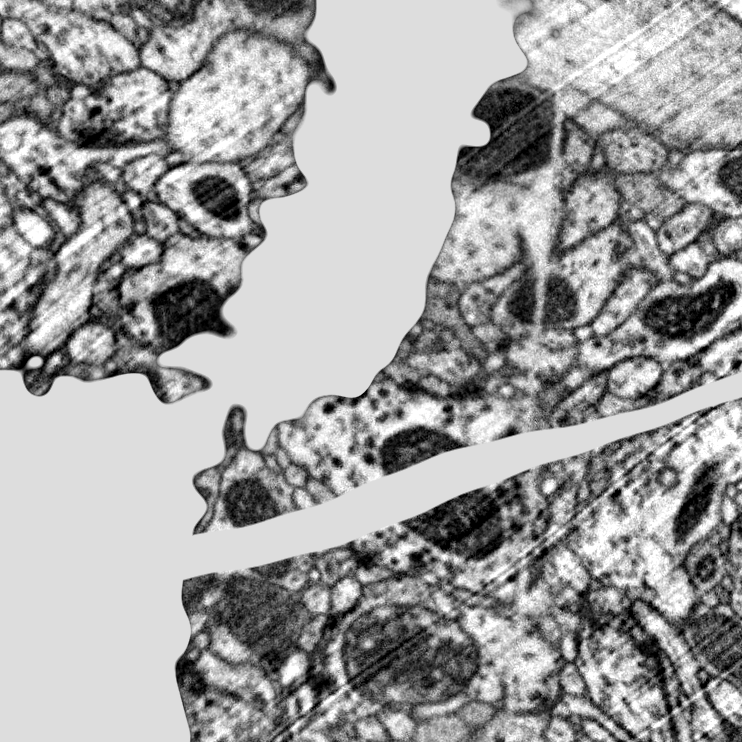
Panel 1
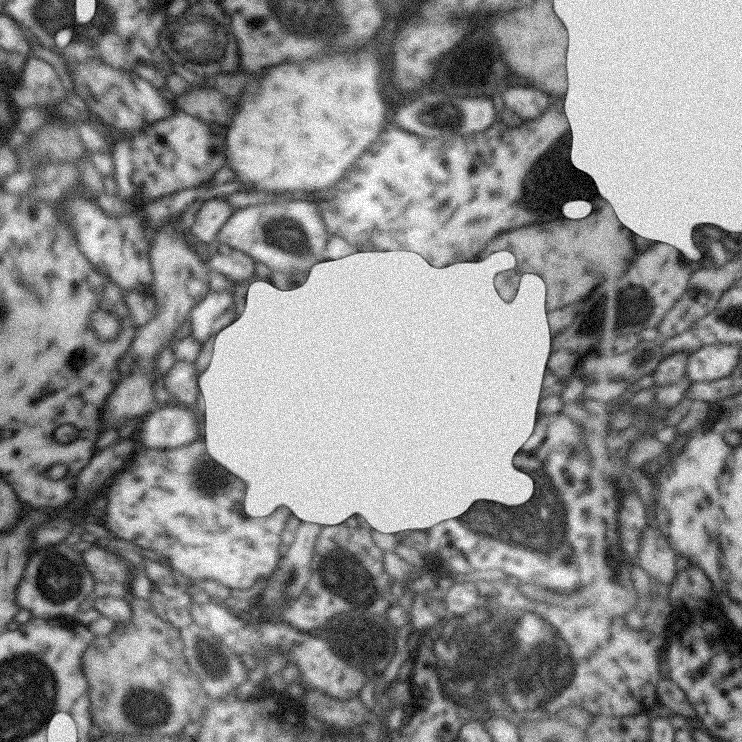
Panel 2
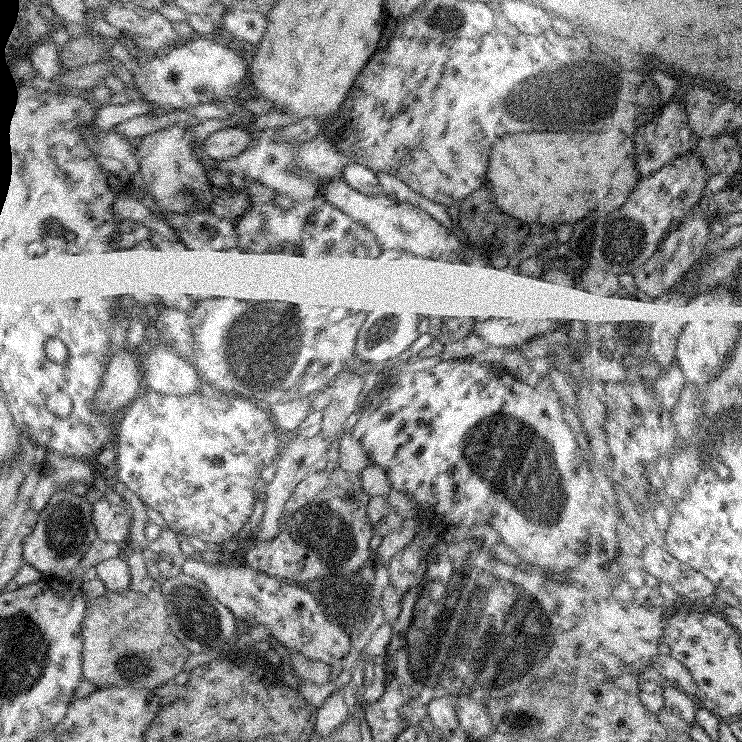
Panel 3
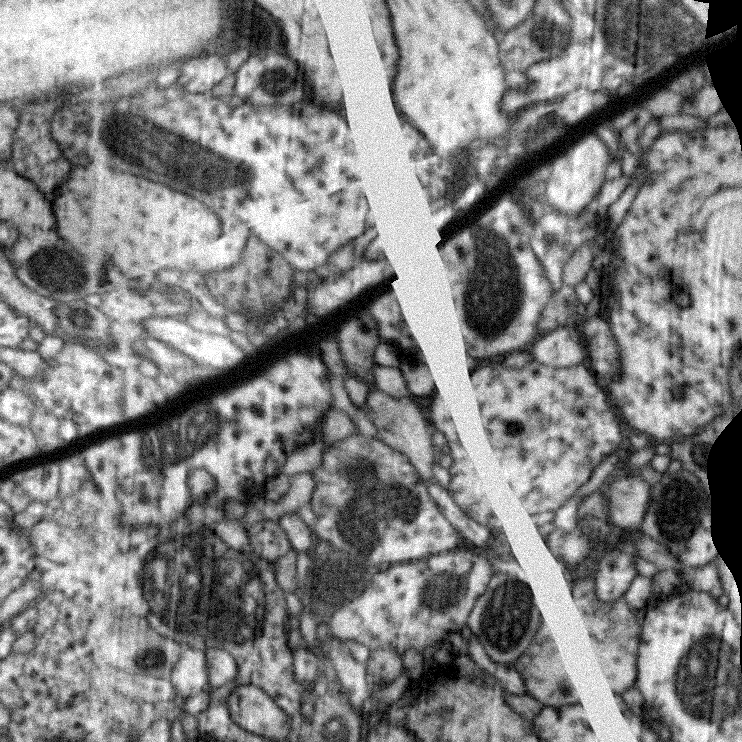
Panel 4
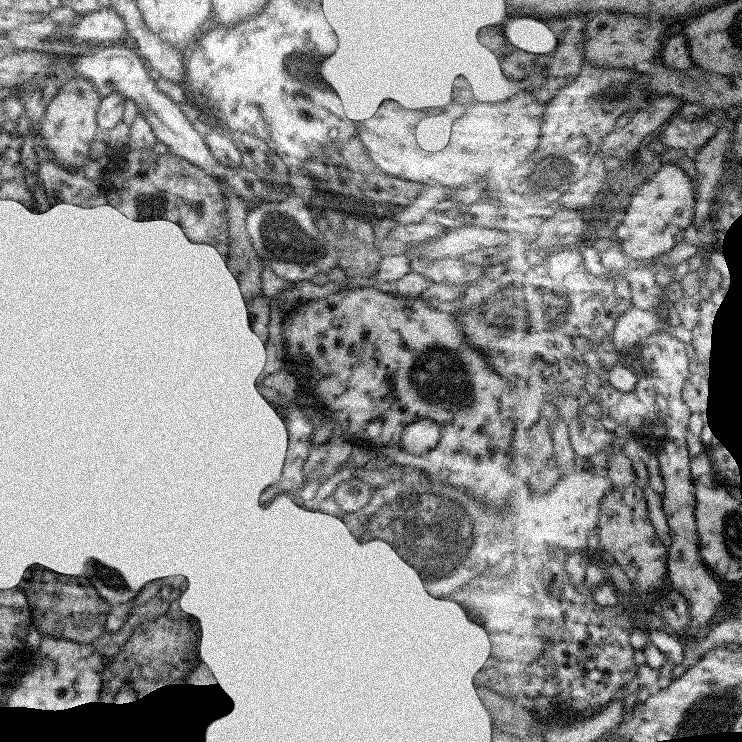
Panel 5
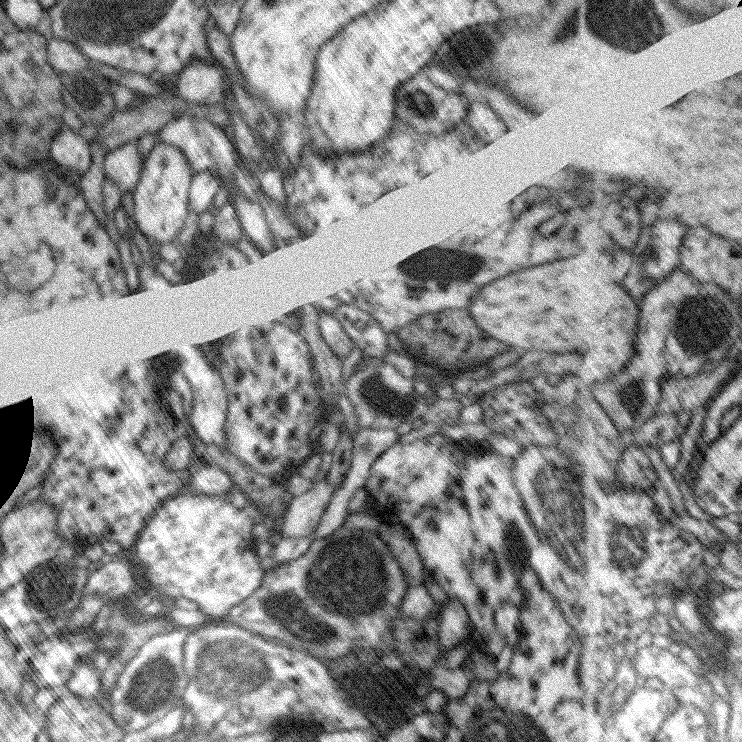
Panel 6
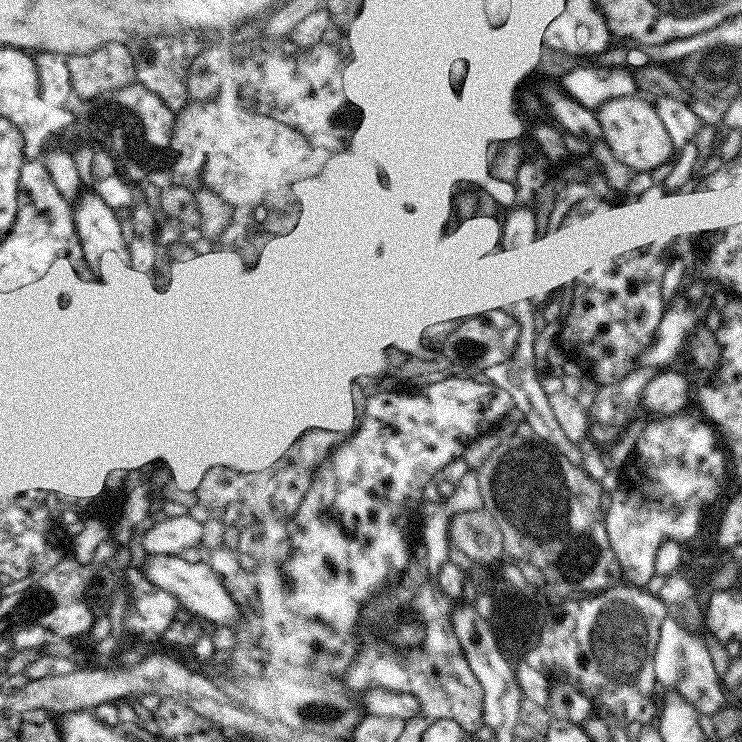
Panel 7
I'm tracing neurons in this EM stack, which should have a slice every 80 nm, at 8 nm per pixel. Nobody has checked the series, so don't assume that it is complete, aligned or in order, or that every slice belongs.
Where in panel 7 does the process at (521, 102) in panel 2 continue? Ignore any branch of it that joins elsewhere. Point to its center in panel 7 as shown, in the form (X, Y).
(310, 32)

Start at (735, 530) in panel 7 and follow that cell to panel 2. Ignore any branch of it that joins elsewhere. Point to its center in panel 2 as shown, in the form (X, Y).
(104, 567)

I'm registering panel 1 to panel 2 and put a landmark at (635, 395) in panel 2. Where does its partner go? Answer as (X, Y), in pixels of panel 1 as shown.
(563, 399)

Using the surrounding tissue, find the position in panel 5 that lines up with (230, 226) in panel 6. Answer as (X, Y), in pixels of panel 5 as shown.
(142, 127)

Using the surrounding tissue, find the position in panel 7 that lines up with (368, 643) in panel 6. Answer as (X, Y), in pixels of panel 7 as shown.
(513, 557)

